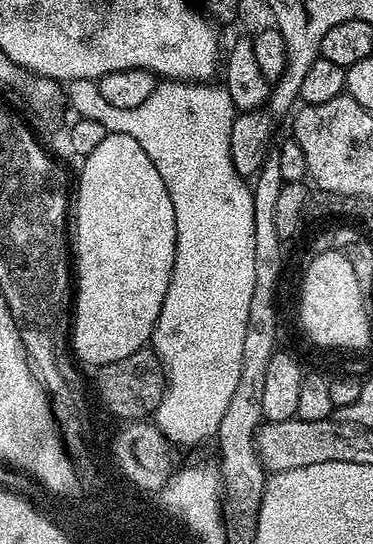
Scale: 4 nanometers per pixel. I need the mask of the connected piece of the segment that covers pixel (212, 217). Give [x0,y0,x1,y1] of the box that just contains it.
[67,79,255,446]

